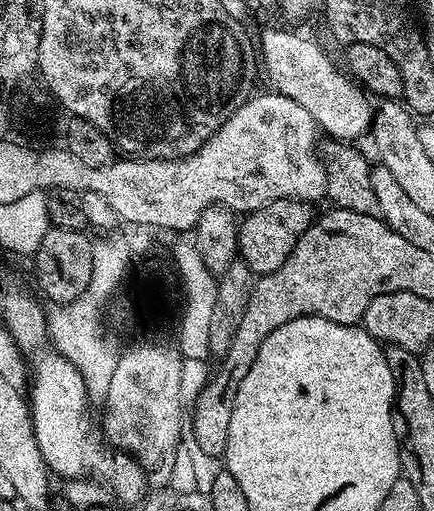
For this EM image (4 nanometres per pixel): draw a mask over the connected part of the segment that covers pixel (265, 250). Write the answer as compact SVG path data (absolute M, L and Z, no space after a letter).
M280 199L248 212L237 228L237 254L240 262L247 264L257 277L275 273L275 269L287 261L301 234L312 225L315 218L313 209L310 204L298 199Z

